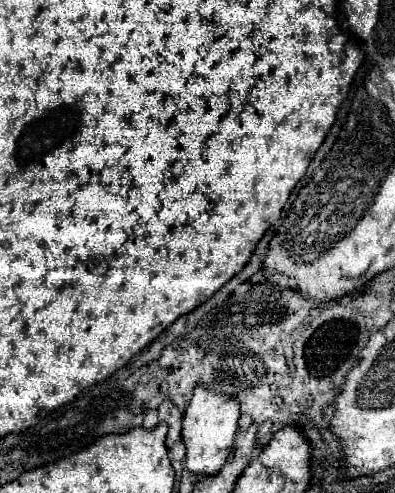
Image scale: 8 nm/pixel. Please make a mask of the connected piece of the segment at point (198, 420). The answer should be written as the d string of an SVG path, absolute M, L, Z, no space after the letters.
M195 388L193 398L183 414L183 430L181 430L181 440L187 448L185 466L189 472L197 476L215 476L223 468L233 448L239 416L241 416L239 404L227 400L227 396L207 392L205 388Z

